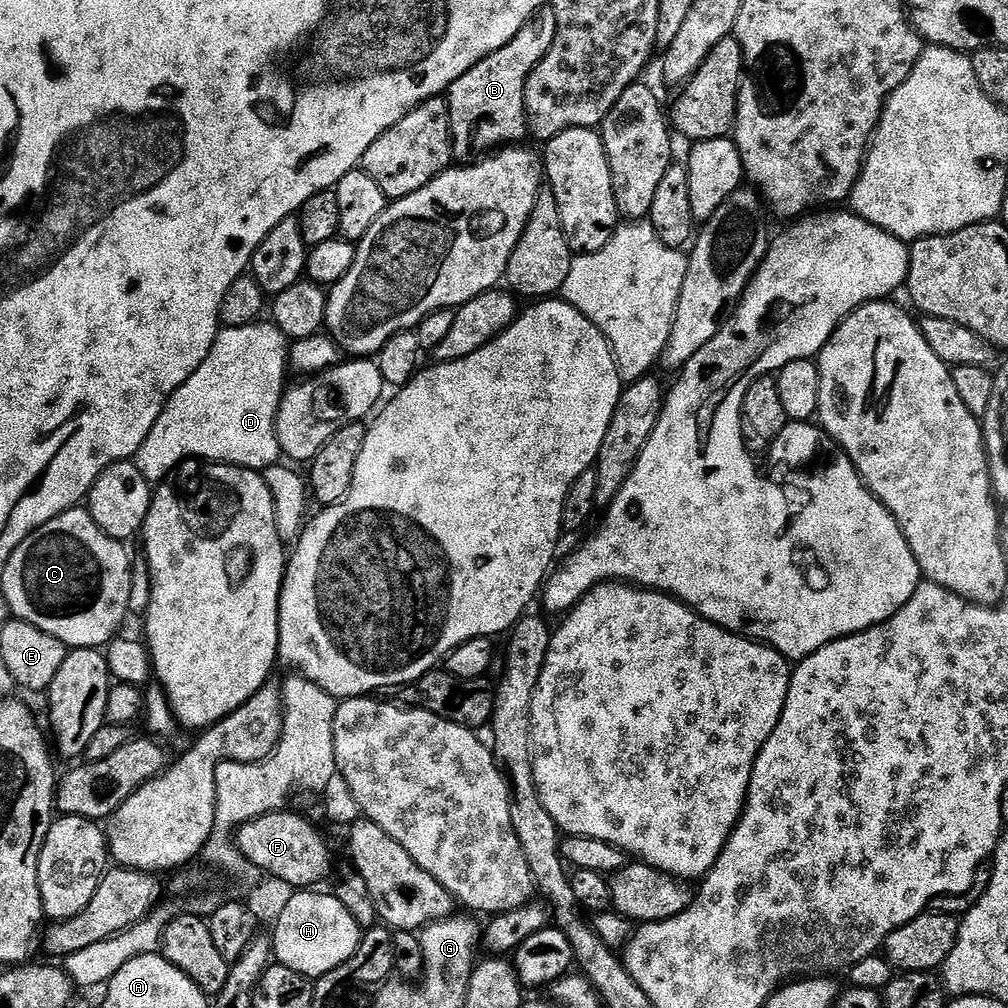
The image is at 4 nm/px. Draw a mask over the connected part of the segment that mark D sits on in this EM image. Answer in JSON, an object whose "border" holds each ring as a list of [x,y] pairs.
{"border":[[[257,322],[237,328],[221,327],[202,366],[198,366],[198,370],[194,370],[194,374],[190,374],[183,386],[168,399],[158,422],[154,422],[150,434],[146,434],[146,442],[142,442],[136,451],[134,463],[142,478],[146,478],[153,486],[159,485],[169,479],[168,475],[183,460],[191,456],[203,462],[232,464],[235,468],[253,470],[263,470],[281,463],[282,453],[276,437],[276,415],[280,409],[280,399],[286,391],[284,375],[290,372],[289,347],[288,337],[271,322]]]}

